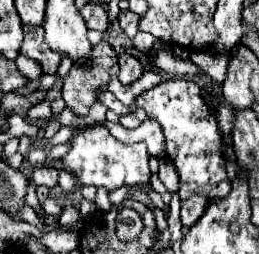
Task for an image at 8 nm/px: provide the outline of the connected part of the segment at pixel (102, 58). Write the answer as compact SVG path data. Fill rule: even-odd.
M105 39L91 49L87 63L87 67L75 63L63 81L61 97L77 115L85 115L95 103L95 91L105 87L111 77L119 75L117 53Z

